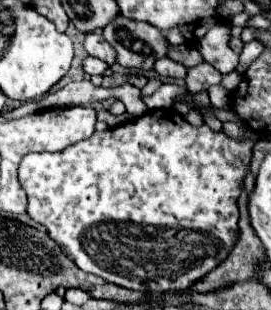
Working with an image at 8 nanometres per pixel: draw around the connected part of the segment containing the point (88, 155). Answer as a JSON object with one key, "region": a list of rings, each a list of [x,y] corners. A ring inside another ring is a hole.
{"region":[[[157,109],[147,111],[145,115],[137,117],[135,121],[127,121],[119,127],[111,127],[107,131],[97,131],[85,141],[73,143],[71,147],[57,151],[57,153],[27,153],[19,163],[19,183],[27,193],[27,215],[41,223],[49,237],[65,249],[67,257],[75,261],[75,265],[87,273],[95,273],[103,277],[109,283],[115,283],[125,289],[141,291],[141,293],[167,293],[167,291],[185,291],[195,281],[203,279],[211,269],[215,269],[231,251],[235,239],[237,239],[237,221],[239,221],[239,209],[235,195],[239,197],[241,185],[245,179],[245,169],[251,161],[251,149],[253,141],[233,141],[225,133],[215,133],[207,125],[193,127],[185,121],[183,115],[179,115],[173,109]]]}

